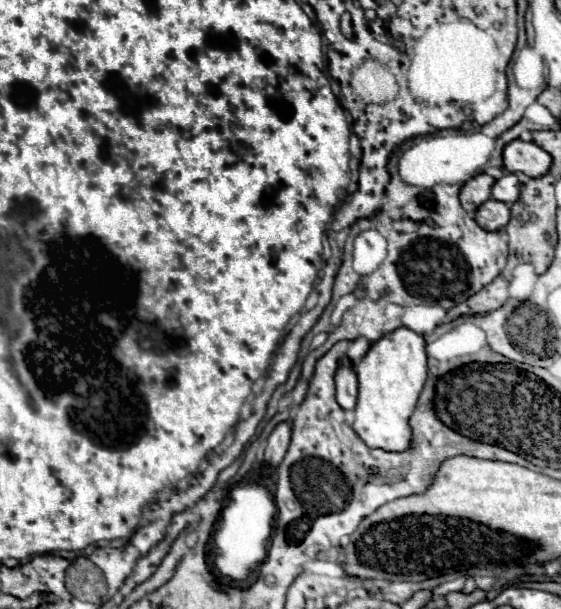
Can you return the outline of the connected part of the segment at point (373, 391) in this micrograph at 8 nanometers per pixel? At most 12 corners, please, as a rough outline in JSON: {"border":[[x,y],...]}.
{"border":[[410,328],[356,364],[354,430],[406,450],[426,382],[426,342]]}

